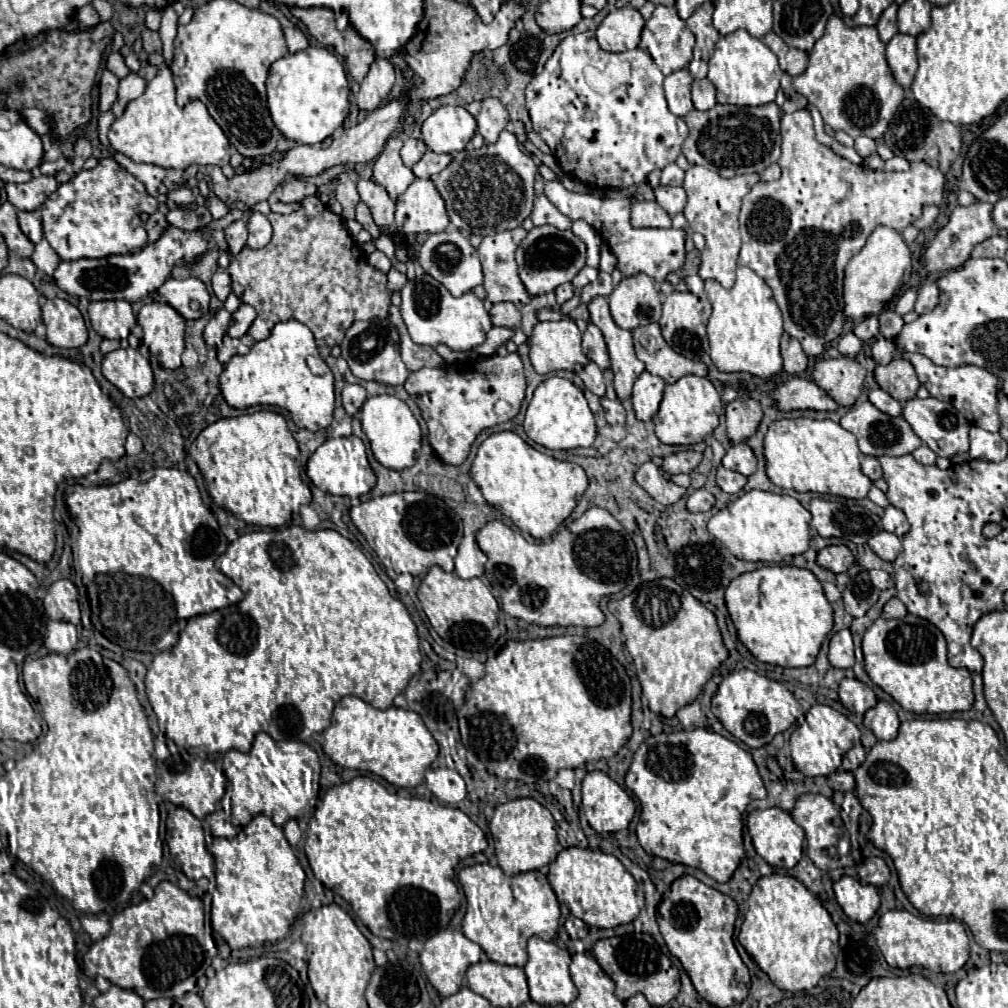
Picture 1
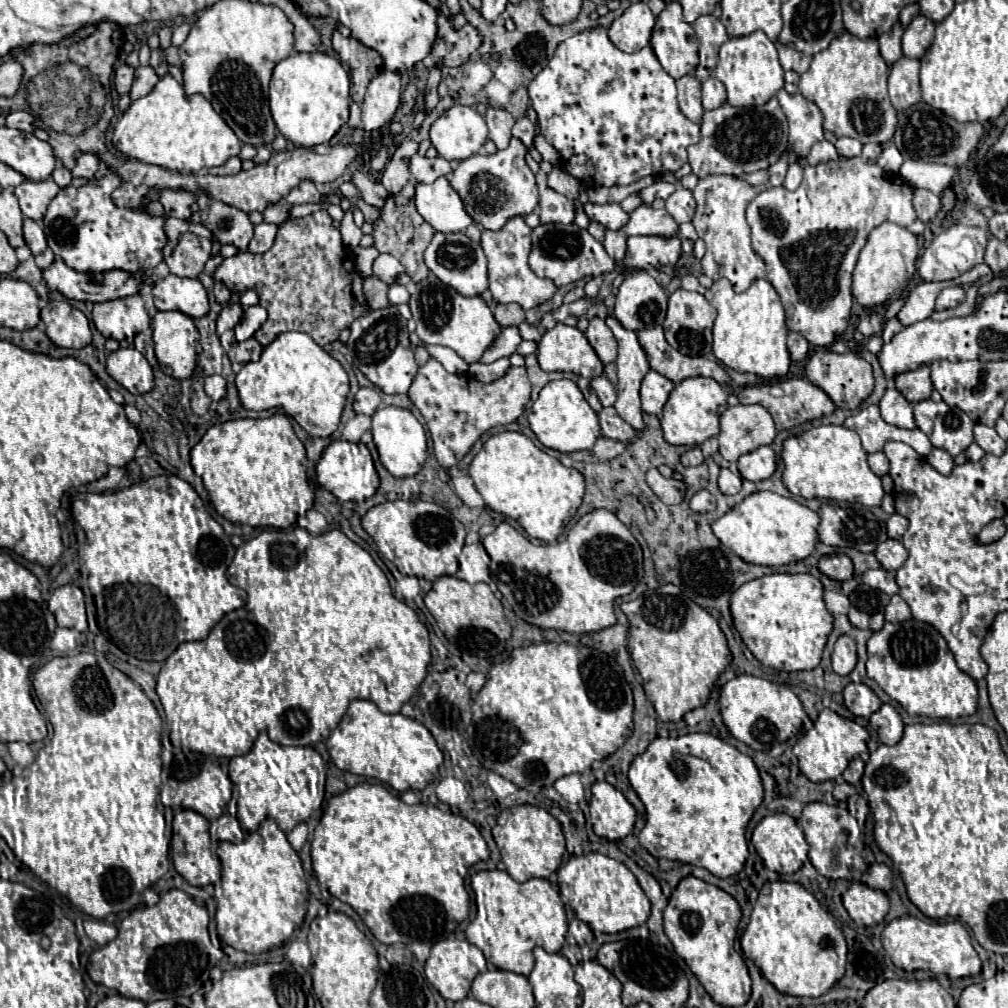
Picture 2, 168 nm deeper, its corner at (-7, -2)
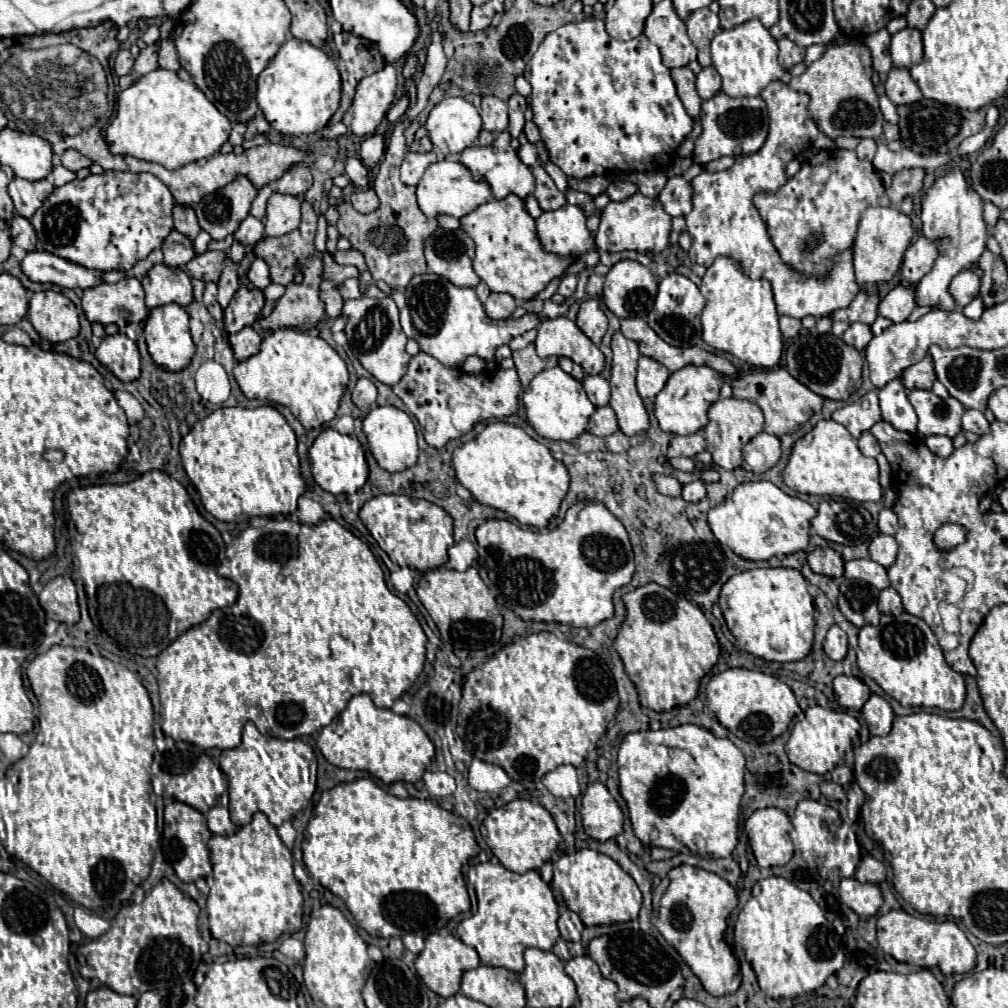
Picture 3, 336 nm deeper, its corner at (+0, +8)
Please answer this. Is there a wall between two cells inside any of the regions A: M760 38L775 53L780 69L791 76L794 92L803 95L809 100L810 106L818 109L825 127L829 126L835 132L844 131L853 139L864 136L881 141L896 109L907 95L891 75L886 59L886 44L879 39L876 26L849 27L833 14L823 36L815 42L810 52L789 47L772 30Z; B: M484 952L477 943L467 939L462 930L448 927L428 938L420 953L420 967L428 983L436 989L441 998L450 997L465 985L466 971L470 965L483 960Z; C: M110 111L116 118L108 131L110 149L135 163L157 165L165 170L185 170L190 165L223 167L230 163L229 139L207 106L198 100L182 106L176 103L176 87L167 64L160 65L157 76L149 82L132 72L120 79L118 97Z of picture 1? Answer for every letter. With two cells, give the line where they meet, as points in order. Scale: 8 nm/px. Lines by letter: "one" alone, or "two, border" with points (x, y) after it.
A: two, border (808, 52), (806, 67), (792, 78)
B: one
C: two, border (148, 82), (145, 85), (144, 91), (133, 98), (126, 105), (124, 111), (116, 118)

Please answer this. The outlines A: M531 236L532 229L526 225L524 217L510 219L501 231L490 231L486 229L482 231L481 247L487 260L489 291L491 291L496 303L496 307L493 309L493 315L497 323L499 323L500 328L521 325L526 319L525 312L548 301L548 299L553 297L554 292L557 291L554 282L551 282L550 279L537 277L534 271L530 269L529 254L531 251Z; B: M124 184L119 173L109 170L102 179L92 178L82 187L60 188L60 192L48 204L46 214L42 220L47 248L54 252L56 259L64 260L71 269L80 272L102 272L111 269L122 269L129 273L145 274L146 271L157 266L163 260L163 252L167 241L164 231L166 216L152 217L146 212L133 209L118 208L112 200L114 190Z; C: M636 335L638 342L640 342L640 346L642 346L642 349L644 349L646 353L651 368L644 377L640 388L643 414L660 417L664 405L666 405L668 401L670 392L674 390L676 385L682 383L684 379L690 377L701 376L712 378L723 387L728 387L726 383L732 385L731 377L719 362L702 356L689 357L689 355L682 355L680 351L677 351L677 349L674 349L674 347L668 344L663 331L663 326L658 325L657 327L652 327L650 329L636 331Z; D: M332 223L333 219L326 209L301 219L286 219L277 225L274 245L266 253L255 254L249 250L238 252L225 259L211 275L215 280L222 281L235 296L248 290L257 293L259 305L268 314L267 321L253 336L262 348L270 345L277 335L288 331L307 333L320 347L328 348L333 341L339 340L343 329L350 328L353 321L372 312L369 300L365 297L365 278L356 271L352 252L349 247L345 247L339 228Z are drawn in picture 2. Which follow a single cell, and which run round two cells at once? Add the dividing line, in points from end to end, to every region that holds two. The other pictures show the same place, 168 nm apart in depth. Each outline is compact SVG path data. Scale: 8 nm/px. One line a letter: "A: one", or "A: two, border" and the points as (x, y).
A: two, border (496, 304), (515, 302), (525, 311)
B: one
C: two, border (651, 370), (663, 374), (675, 385)
D: one

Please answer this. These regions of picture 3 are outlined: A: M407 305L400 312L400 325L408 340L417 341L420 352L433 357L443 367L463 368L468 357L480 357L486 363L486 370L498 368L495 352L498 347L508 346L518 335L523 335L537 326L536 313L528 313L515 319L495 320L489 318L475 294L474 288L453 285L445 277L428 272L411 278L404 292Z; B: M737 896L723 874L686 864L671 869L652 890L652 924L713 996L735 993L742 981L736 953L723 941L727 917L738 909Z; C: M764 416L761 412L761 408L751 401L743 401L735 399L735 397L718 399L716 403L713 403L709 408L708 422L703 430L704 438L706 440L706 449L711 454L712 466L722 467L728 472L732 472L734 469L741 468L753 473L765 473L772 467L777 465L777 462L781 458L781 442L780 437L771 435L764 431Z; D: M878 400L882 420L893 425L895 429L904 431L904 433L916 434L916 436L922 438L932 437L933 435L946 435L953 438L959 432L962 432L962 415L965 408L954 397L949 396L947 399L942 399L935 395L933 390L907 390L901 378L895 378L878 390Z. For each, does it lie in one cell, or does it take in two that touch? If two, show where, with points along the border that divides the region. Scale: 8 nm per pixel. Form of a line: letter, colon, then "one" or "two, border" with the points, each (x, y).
A: one
B: one
C: two, border (763, 431), (759, 432), (741, 450), (742, 466)
D: two, border (908, 390), (906, 396), (917, 417), (916, 433)

